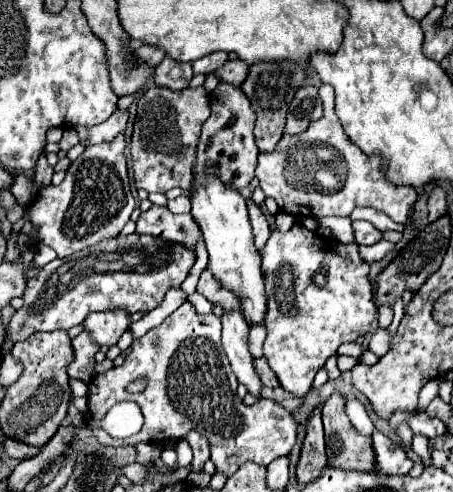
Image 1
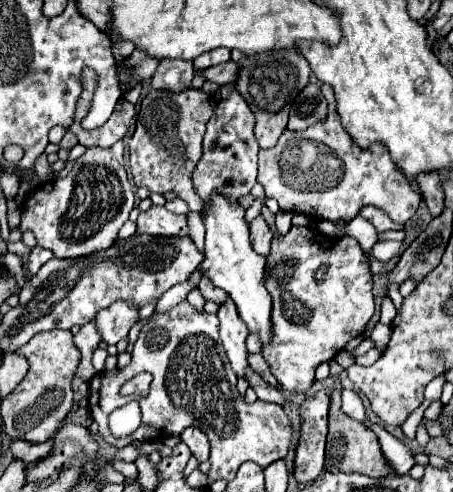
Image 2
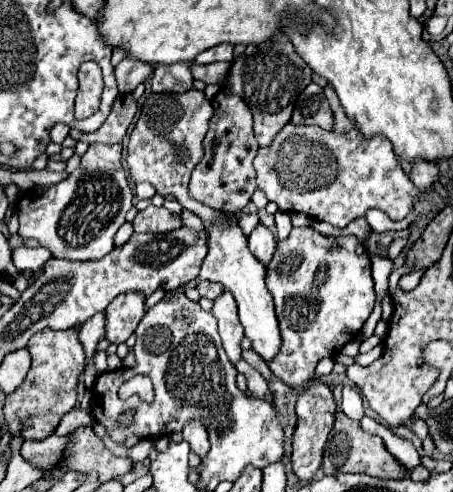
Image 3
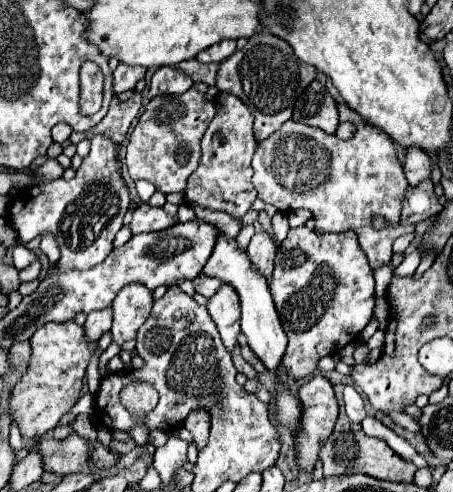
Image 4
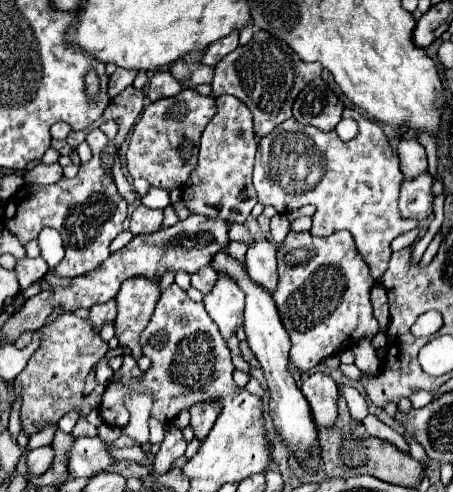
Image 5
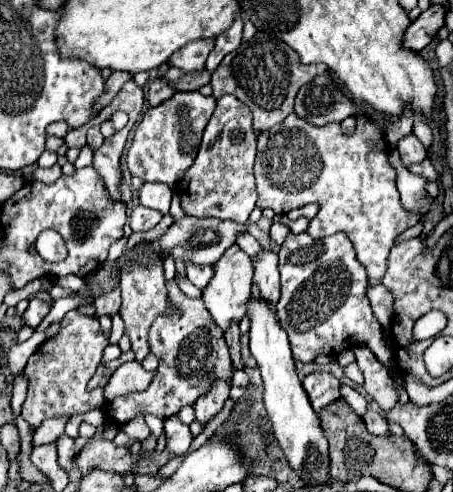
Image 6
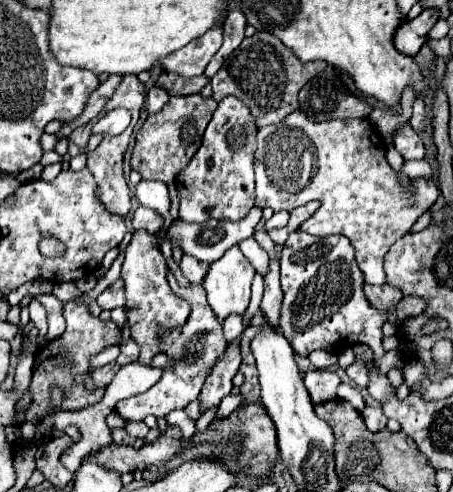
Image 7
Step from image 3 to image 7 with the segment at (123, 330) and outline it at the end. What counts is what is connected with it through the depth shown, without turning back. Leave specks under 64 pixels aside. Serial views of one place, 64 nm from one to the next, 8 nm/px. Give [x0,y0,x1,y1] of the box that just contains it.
[122,230,190,364]

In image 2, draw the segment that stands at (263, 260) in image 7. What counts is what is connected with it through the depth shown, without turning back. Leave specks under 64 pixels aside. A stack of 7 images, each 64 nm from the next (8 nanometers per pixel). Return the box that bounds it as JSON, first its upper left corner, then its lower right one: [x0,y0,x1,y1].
[130,88,212,212]

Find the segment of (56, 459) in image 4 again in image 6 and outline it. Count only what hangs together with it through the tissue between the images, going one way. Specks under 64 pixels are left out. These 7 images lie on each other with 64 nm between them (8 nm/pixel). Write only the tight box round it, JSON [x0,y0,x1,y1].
[76,436,138,476]

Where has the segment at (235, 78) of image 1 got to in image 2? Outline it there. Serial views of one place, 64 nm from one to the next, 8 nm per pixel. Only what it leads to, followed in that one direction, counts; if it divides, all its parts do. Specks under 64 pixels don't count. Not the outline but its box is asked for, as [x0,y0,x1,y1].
[200,60,240,86]

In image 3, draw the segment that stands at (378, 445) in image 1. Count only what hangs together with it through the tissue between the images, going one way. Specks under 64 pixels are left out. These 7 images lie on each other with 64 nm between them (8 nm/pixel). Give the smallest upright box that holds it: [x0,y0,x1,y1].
[362,416,421,470]

